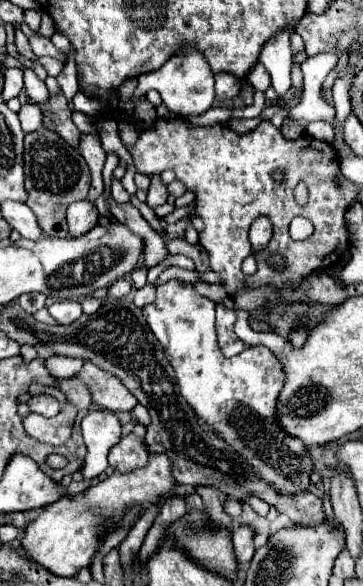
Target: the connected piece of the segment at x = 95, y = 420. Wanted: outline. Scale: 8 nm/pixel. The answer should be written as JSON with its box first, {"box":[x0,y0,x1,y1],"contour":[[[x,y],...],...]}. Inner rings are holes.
{"box":[82,410,122,480],"contour":[[[94,410],[82,420],[82,434],[88,448],[86,462],[82,466],[84,480],[90,480],[94,476],[100,476],[108,468],[108,452],[112,446],[116,446],[122,440],[120,422],[116,414]]]}

